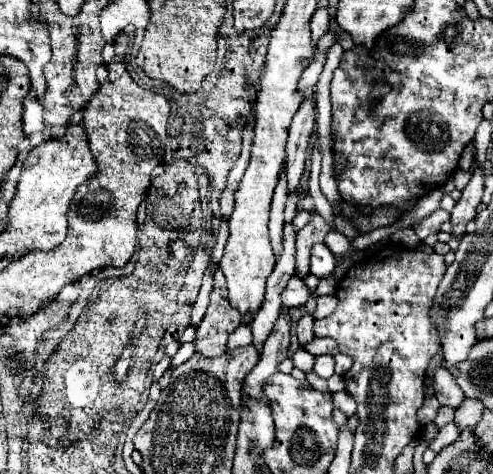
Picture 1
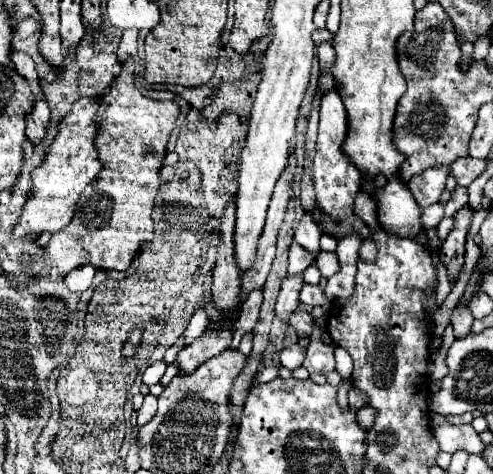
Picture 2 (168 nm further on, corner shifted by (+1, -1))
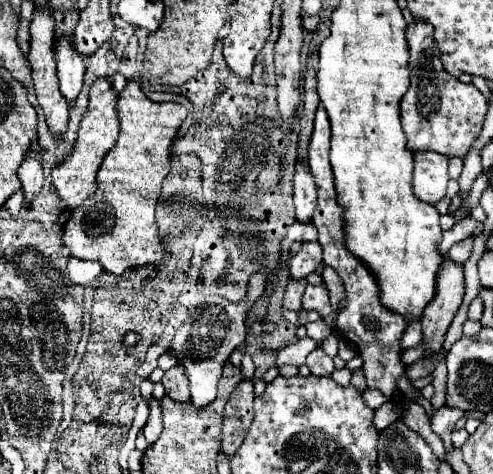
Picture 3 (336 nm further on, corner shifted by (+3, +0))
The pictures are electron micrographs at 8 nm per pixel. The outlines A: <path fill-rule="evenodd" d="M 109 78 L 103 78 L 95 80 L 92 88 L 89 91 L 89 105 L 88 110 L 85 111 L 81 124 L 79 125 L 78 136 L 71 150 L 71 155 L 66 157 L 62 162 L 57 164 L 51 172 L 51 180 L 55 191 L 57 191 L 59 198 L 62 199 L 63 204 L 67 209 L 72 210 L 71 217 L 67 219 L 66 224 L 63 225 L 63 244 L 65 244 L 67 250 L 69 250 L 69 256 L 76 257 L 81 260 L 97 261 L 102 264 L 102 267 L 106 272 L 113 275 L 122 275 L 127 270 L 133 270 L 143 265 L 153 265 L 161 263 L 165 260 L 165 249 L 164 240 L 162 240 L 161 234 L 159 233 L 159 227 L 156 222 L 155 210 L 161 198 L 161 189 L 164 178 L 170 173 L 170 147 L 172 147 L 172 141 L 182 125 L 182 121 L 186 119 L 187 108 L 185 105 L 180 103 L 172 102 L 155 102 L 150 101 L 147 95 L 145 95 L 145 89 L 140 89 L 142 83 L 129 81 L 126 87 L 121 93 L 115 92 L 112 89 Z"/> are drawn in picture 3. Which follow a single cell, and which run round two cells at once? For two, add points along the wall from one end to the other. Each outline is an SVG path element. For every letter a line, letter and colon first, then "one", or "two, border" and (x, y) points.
A: two, border (119, 94), (116, 102), (119, 131), (115, 144), (99, 166), (94, 191), (72, 210)

